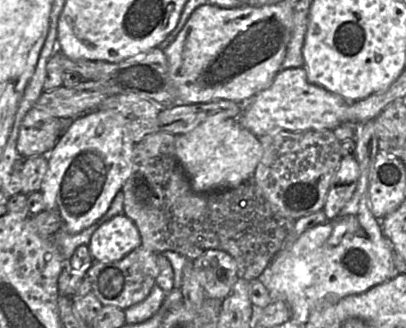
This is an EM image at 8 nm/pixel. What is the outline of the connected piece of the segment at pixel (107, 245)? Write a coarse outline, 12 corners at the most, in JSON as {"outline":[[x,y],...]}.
{"outline":[[124,214],[103,223],[87,246],[94,262],[123,259],[142,245]]}

